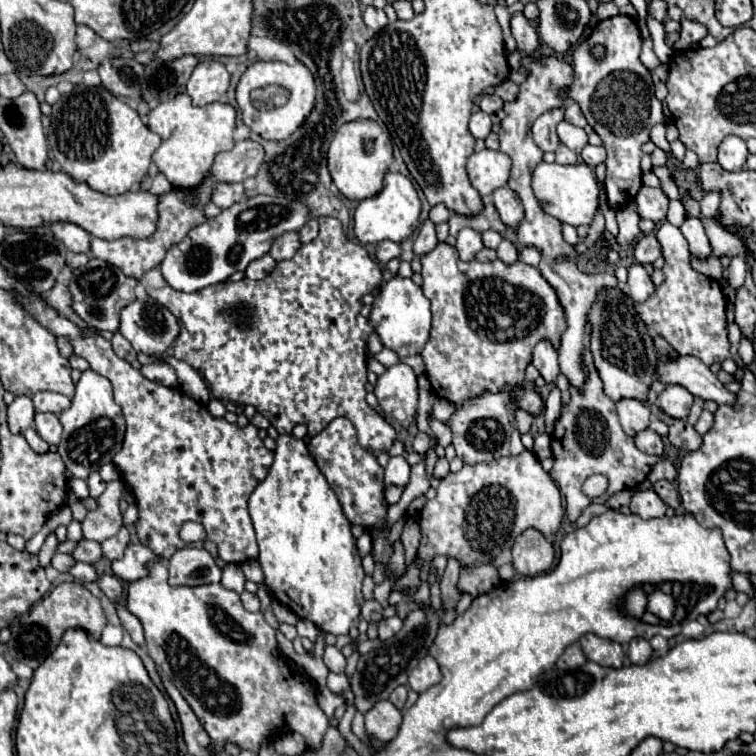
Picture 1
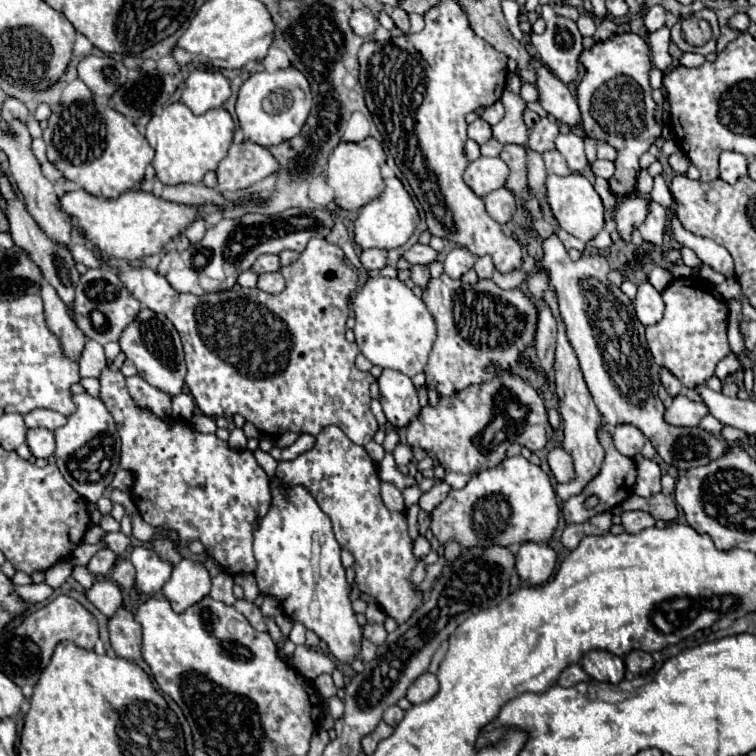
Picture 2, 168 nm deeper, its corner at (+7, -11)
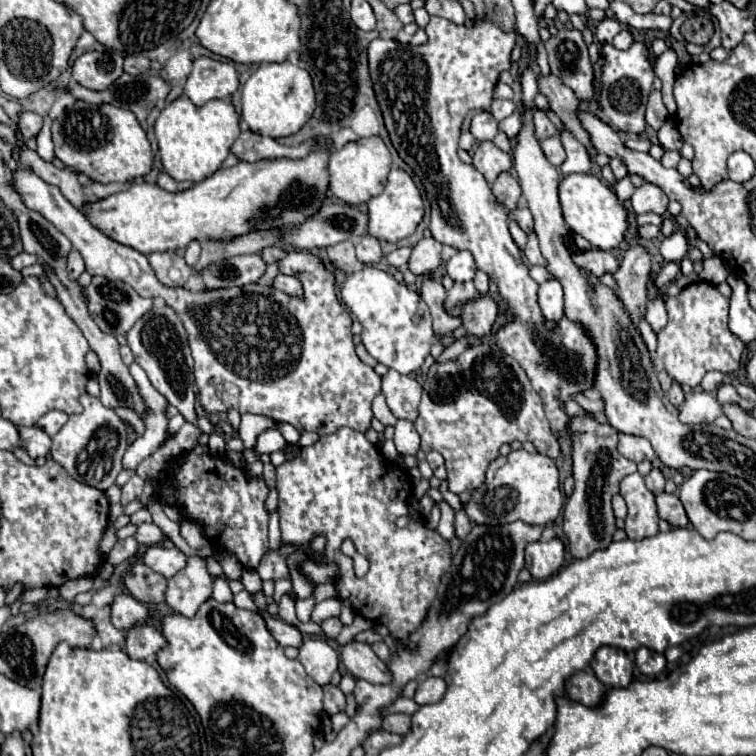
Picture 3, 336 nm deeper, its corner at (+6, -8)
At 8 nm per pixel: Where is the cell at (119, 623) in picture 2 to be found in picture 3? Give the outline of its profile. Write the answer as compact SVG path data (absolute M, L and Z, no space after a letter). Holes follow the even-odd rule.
M137 623L125 631L125 651L131 659L153 657L163 645L165 637L153 625Z

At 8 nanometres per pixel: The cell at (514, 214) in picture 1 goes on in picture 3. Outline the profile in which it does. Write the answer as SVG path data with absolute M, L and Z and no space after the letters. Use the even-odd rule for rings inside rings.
M501 173L495 179L495 183L491 185L491 189L493 189L493 195L495 195L499 205L503 205L509 211L517 209L519 197L521 197L521 185L519 185L519 181L513 175Z

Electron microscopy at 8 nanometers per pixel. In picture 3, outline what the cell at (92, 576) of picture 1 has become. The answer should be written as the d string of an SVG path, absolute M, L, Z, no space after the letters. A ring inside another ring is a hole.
M121 593L113 599L113 603L111 603L111 623L117 629L125 631L125 629L129 629L129 625L145 623L145 619L147 619L147 607L143 603L139 603L135 597Z

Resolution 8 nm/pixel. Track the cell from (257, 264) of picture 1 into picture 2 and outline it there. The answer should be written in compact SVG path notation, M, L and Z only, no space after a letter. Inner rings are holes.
M272 272L272 274L260 274L258 278L258 288L264 292L272 292L272 294L280 294L284 290L284 276L280 272Z

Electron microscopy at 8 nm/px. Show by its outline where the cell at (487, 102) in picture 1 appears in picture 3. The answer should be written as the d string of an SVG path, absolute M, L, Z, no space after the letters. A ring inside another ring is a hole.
M493 99L491 107L489 107L489 113L497 119L497 121L503 121L507 115L511 115L515 111L515 103L513 101L507 101L507 99Z

